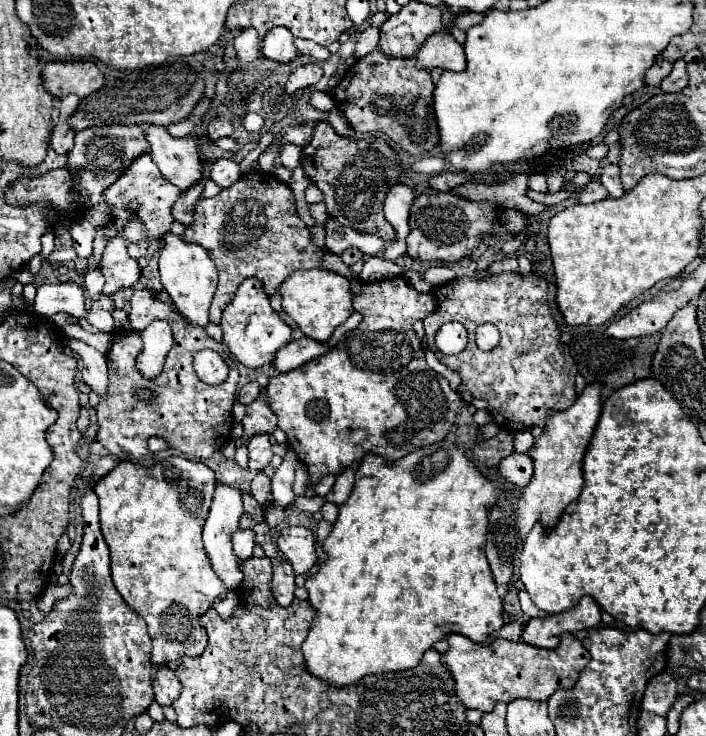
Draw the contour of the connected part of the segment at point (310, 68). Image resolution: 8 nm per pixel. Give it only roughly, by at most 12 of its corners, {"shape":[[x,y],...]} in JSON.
{"shape":[[317,63],[297,67],[287,79],[287,91],[313,87],[323,69]]}

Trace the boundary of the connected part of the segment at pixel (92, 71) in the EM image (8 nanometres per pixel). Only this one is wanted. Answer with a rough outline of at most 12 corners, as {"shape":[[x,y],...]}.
{"shape":[[93,61],[47,63],[43,85],[59,99],[105,85]]}

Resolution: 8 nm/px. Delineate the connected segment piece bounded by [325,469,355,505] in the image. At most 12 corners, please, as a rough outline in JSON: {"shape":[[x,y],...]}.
{"shape":[[345,469],[327,493],[327,501],[343,505],[351,493],[355,475]]}

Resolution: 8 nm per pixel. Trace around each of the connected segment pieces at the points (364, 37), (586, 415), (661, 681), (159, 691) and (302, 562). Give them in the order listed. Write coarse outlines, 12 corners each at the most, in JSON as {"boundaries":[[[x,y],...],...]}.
{"boundaries":[[[369,27],[357,39],[355,55],[363,57],[379,45],[379,29]],[[587,383],[549,411],[515,503],[519,535],[553,527],[583,489],[583,457],[601,415]],[[669,671],[653,677],[643,695],[643,709],[667,715],[677,699]],[[161,665],[153,677],[159,705],[171,705],[181,693],[173,669]],[[285,527],[279,551],[295,573],[317,563],[315,535],[307,527]]]}

